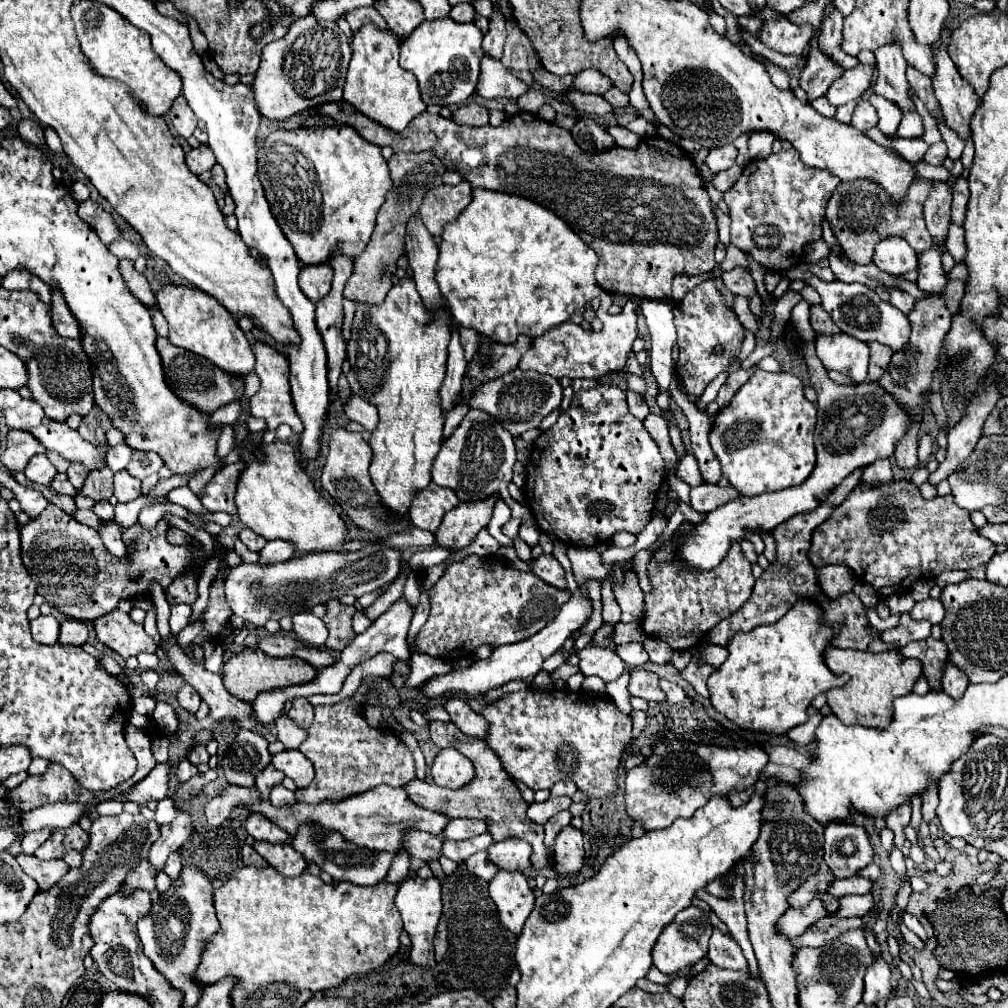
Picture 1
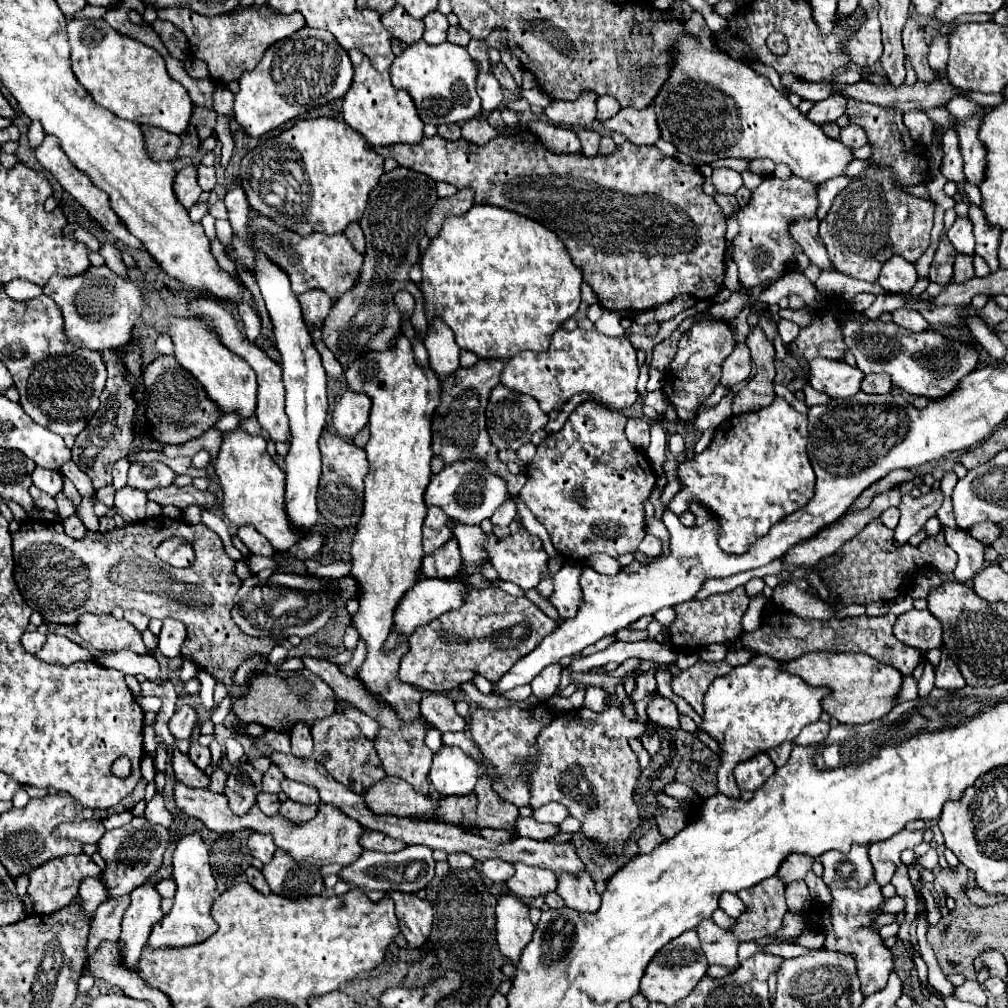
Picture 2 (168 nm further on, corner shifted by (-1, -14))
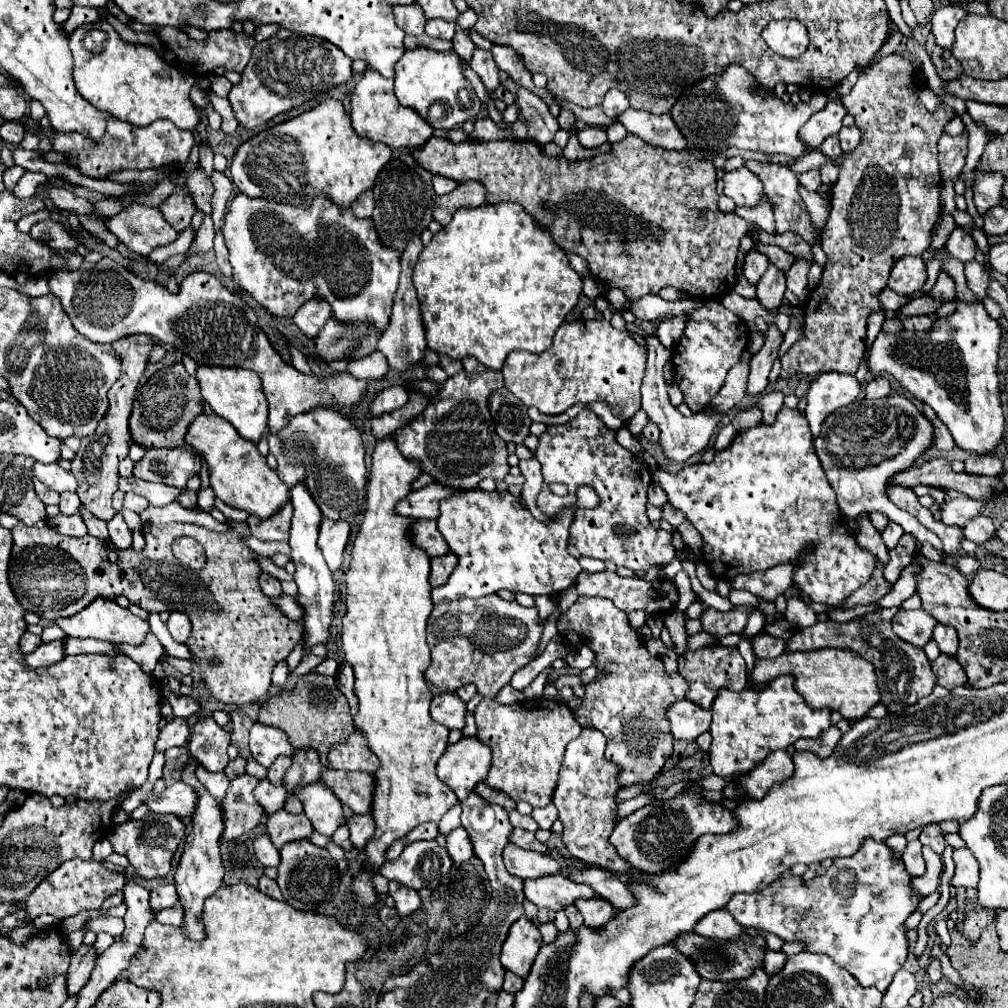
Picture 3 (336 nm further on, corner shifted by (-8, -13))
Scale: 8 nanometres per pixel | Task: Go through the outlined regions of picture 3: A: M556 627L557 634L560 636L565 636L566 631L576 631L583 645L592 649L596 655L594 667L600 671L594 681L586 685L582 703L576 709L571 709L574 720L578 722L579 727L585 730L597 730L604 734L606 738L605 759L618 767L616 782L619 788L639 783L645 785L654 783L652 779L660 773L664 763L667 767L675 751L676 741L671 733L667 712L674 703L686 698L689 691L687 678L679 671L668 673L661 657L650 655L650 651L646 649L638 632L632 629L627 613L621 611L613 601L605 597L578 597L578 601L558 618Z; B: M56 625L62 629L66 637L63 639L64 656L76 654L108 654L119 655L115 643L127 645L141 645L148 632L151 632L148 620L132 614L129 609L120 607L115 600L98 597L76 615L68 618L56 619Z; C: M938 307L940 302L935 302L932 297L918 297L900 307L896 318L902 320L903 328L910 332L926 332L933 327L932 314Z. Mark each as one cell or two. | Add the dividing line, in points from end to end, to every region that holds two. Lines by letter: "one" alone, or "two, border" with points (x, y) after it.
A: one
B: two, border (67, 636), (97, 638), (110, 642), (113, 645)
C: two, border (931, 316), (928, 314), (916, 314), (906, 316), (902, 320)

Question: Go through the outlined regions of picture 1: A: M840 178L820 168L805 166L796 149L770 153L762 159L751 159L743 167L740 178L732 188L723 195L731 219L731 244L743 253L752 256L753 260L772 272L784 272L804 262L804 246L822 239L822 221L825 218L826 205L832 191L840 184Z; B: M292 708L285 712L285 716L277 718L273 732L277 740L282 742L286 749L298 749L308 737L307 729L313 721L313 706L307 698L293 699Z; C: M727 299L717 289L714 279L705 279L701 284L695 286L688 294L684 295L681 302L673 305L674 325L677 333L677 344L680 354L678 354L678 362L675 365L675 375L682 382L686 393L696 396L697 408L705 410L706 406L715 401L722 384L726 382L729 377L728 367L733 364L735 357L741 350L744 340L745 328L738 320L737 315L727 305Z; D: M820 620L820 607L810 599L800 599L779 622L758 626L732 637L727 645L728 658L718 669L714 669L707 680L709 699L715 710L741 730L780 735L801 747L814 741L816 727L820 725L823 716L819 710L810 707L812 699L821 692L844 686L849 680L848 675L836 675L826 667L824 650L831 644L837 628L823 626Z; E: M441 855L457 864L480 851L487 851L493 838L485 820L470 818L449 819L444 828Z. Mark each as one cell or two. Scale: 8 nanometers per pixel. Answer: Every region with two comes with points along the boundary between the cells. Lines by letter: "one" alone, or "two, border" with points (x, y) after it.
A: one
B: two, border (285, 715), (300, 727), (306, 729)
C: two, border (727, 369), (719, 373), (704, 388), (698, 399)
D: two, border (809, 706), (806, 711), (807, 718), (802, 723), (792, 727), (784, 736)
E: two, border (487, 833), (480, 833), (462, 840), (443, 838)

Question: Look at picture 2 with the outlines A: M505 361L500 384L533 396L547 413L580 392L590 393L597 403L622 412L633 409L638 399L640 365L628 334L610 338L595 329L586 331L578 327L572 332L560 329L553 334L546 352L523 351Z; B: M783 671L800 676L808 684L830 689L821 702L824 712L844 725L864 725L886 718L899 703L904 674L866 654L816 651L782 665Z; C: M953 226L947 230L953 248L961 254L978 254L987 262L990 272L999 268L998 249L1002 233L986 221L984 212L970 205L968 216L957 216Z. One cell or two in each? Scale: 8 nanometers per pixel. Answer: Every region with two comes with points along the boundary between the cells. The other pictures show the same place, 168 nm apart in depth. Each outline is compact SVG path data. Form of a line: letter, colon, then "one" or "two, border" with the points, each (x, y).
A: one
B: one
C: two, border (968, 215), (973, 224), (973, 235), (975, 238), (974, 253)

